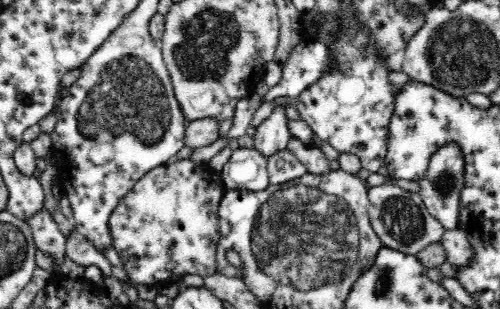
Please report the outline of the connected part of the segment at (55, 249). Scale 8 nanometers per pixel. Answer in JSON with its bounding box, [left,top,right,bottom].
[26,208,67,270]

